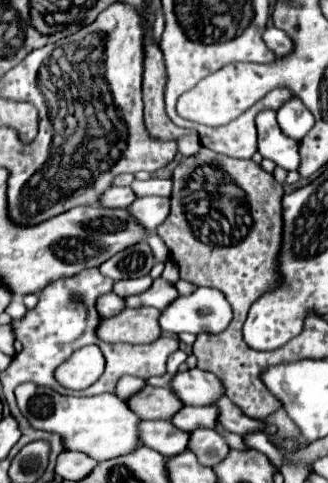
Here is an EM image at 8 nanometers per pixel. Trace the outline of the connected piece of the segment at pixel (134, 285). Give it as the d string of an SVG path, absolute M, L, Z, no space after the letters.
M147 275L147 277L139 277L139 279L129 279L129 281L117 281L113 291L119 295L119 297L131 297L131 295L139 295L143 291L147 291L151 287L153 279Z

